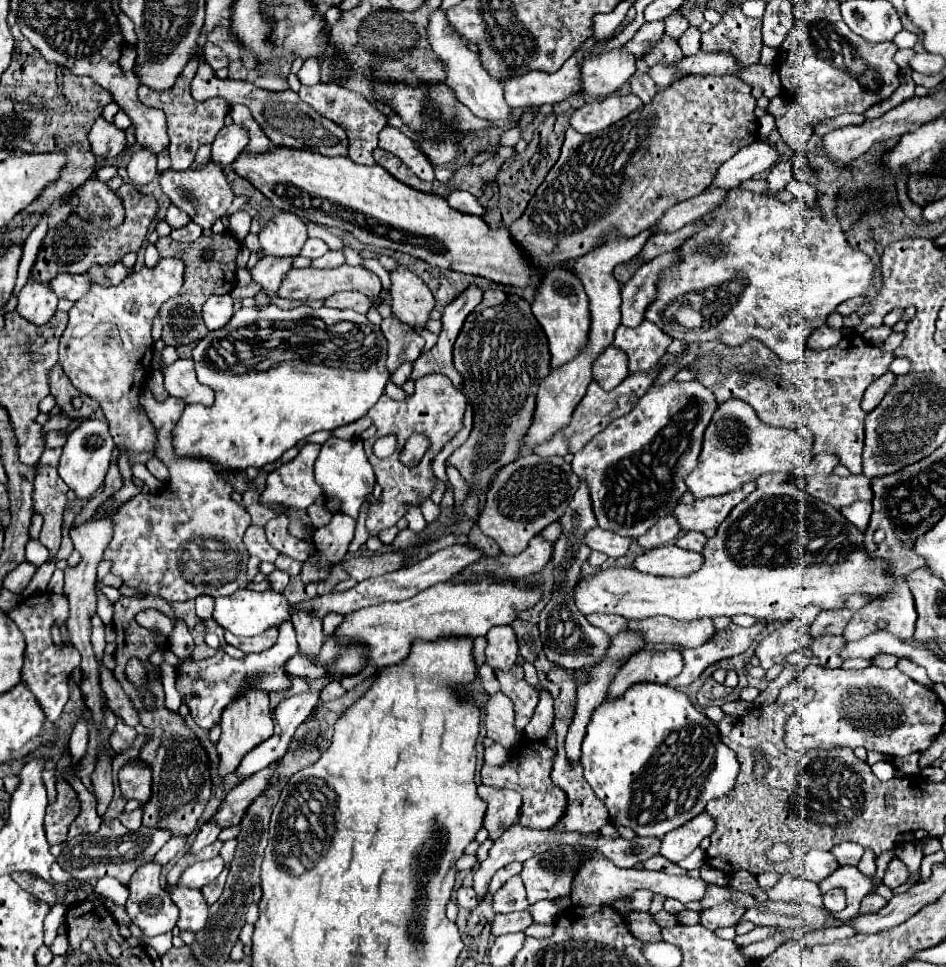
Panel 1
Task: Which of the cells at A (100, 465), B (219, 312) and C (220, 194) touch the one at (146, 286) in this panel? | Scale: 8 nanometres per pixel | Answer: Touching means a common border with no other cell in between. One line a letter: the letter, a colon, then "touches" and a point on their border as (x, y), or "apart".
A: touches (109, 433)
B: apart
C: apart

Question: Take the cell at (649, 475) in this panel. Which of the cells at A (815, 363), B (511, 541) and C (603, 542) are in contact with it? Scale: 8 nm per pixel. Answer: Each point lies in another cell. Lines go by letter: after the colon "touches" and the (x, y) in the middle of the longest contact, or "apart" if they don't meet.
A: touches (709, 389)
B: touches (575, 473)
C: touches (614, 532)

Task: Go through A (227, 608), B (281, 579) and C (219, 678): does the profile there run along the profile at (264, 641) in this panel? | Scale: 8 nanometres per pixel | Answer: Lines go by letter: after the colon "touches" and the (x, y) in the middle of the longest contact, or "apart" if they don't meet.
A: touches (252, 635)
B: apart
C: touches (269, 648)

